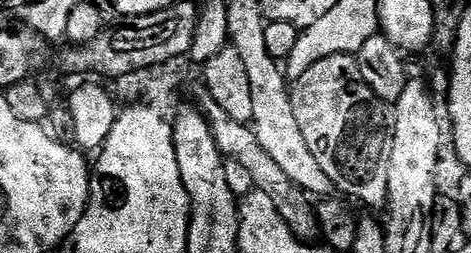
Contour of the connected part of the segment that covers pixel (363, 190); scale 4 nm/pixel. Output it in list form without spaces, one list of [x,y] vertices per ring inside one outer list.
[[[340,53],[315,63],[315,67],[295,78],[291,92],[299,131],[303,131],[303,139],[307,139],[307,147],[311,147],[319,167],[327,171],[334,190],[373,209],[380,205],[382,208],[389,199],[387,179],[391,175],[395,139],[393,115],[390,102],[379,99],[363,83],[356,56]]]

